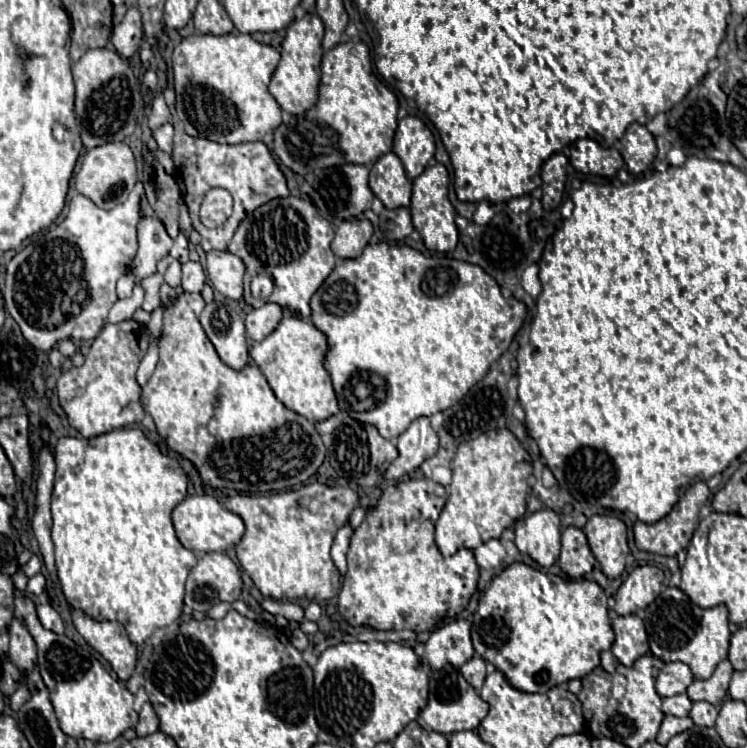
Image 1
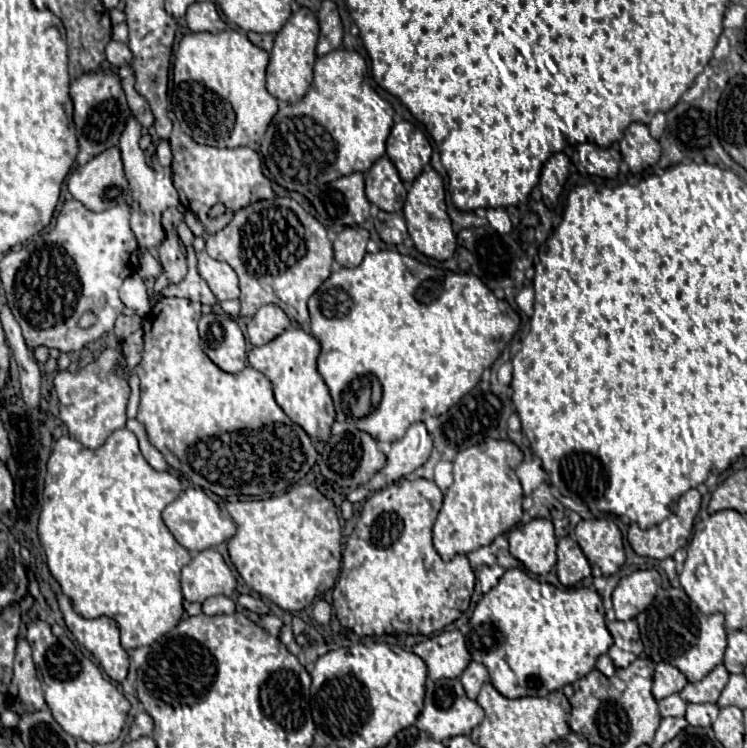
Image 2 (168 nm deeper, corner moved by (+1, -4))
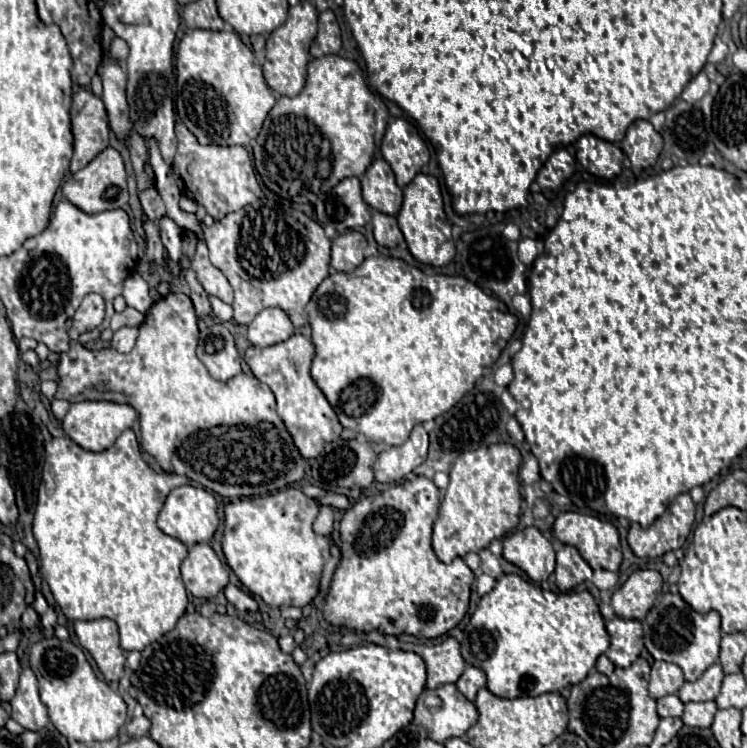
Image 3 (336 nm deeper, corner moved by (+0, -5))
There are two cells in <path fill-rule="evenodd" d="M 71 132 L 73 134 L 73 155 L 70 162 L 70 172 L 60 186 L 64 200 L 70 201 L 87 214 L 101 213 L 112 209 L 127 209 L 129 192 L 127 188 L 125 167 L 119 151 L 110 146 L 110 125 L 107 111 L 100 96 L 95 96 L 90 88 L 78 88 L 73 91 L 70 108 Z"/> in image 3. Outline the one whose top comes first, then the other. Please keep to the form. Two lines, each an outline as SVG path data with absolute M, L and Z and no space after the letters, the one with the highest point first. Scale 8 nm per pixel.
M90 88L73 91L70 121L73 155L69 173L73 174L110 146L110 125L103 100L95 96Z
M112 146L106 147L96 155L88 165L80 171L66 176L60 186L64 200L70 201L81 211L87 214L101 213L112 209L127 209L129 192L127 188L125 167L119 151Z

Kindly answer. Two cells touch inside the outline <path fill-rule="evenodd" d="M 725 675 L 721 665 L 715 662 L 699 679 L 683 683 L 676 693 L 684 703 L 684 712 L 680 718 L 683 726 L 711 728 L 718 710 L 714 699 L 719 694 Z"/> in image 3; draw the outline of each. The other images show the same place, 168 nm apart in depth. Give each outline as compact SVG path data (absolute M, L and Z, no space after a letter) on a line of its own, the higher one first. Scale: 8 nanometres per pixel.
M715 662L704 671L699 679L691 682L685 681L676 694L684 704L713 701L719 694L725 675L721 665Z
M715 700L690 702L684 704L684 712L680 719L686 727L711 728L717 710Z

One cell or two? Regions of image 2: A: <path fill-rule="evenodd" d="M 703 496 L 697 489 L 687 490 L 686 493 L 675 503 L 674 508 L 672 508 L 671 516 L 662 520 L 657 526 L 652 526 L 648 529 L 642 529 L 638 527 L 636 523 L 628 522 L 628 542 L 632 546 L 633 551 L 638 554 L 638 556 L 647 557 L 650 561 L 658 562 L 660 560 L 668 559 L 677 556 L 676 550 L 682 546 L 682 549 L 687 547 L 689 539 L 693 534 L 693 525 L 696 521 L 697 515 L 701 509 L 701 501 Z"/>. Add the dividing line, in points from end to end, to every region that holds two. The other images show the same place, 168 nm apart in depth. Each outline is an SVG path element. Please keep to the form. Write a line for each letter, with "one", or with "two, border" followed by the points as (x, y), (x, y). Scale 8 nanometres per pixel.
A: one

